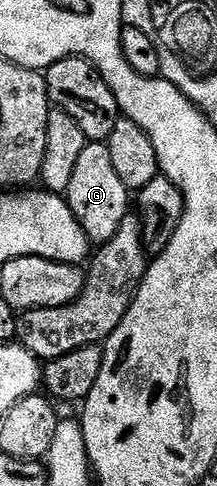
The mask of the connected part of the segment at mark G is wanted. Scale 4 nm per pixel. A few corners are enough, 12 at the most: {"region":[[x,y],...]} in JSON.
{"region":[[86,143],[67,193],[94,245],[131,212],[108,143]]}

